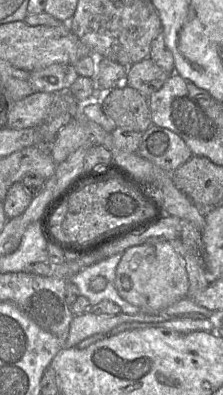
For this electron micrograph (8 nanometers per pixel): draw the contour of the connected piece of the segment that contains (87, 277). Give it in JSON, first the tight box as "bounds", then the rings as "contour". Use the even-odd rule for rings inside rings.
{"bounds":[69,253,144,315],"contour":[[[118,253],[88,266],[75,275],[69,281],[79,289],[80,295],[85,296],[91,305],[96,305],[102,300],[109,300],[121,308],[121,313],[135,315],[144,313],[139,307],[123,299],[116,287],[116,268],[122,258]]]}

